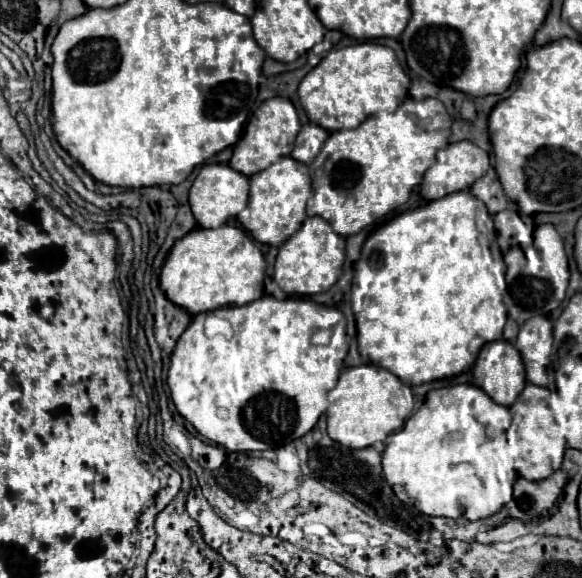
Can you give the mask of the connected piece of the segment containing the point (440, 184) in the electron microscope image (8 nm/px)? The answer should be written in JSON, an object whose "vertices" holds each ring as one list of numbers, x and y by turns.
{"vertices":[[466,140,450,144,448,148,438,152,436,164,424,174,420,192,426,200,438,200,438,198,444,198,444,196,458,192,458,190,470,190,470,186,478,178,482,178,488,172,488,168,490,168,490,156,488,156,488,152,478,148,476,144,466,142]]}

